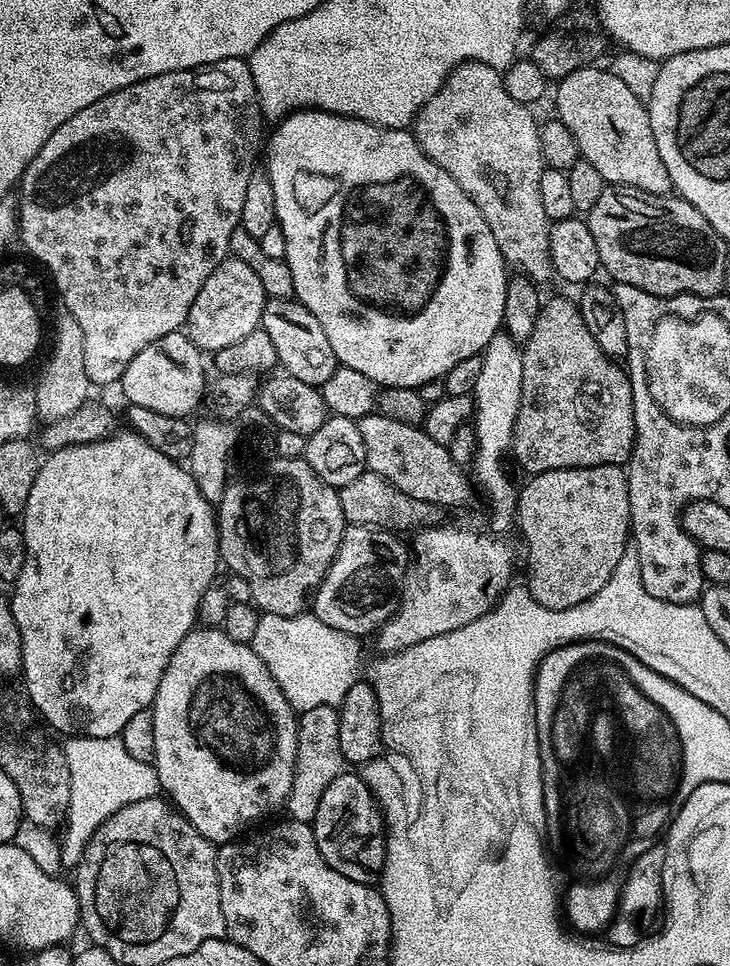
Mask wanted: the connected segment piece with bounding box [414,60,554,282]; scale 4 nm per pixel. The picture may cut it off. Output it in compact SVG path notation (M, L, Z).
M468 60L465 64L456 67L446 78L446 82L440 87L438 94L434 94L434 98L430 98L430 102L426 106L422 106L422 110L414 121L414 135L420 144L420 149L438 166L442 166L442 170L446 170L446 174L450 174L450 178L454 178L454 182L458 182L458 186L462 186L462 190L466 190L470 202L474 202L474 206L478 206L478 210L482 210L482 218L486 218L486 226L490 226L490 234L494 234L494 242L498 242L498 246L502 250L505 265L509 269L527 276L529 280L539 282L539 280L553 279L554 273L552 271L552 259L548 253L550 221L546 210L542 210L542 197L538 191L538 182L542 179L545 169L542 150L540 149L540 129L538 120L535 120L528 112L531 112L529 105L514 102L514 98L510 98L510 94L506 94L501 69L492 68L489 64L483 64L477 60Z

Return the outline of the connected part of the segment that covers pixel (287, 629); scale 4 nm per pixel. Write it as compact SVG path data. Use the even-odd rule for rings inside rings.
M269 612L261 615L251 642L258 658L266 662L266 670L274 674L274 682L282 686L282 694L286 694L294 706L339 705L340 680L351 681L360 668L360 644L357 637L334 630L334 626L318 622L318 618L311 614L283 616Z

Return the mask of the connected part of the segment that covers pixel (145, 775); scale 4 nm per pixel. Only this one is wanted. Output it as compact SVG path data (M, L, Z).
M71 736L65 741L62 747L71 774L71 804L62 828L60 848L63 867L72 870L79 864L89 839L109 817L134 802L157 795L161 787L155 767L131 757L119 736Z

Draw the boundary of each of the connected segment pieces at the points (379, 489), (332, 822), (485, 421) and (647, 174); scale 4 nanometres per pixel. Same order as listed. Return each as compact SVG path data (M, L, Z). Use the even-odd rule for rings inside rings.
M365 470L358 478L339 487L339 502L348 524L366 525L368 527L383 528L385 531L403 532L402 530L419 530L423 527L432 527L443 521L443 509L436 504L423 502L398 490L381 475Z
M345 770L326 786L322 794L322 802L318 802L318 814L314 814L312 819L312 833L318 842L318 850L322 850L322 858L330 862L338 874L346 874L354 882L375 885L381 879L384 871L384 859L388 853L388 837L384 827L384 811L380 808L380 803L374 798L370 786L355 771Z
M501 330L490 338L490 342L480 353L482 371L478 382L470 393L474 405L474 427L476 429L476 456L470 465L471 475L477 489L484 491L488 504L492 507L492 524L496 528L511 525L516 510L517 485L512 485L508 472L504 469L504 459L509 459L512 435L522 402L522 358L523 351L517 341Z
M601 66L574 70L555 85L559 120L574 134L582 159L590 162L608 184L621 184L646 194L666 196L673 191L672 179L658 154L654 130L650 130L648 106L620 76Z

